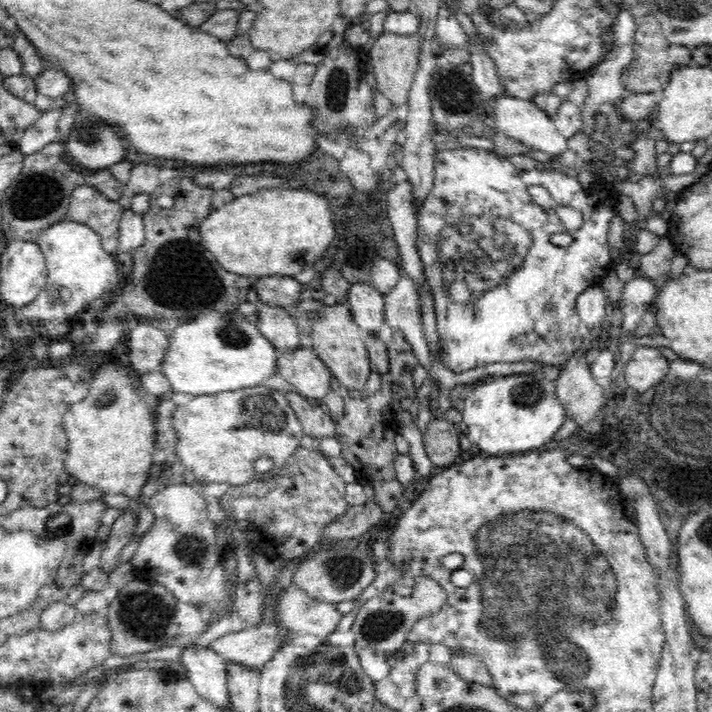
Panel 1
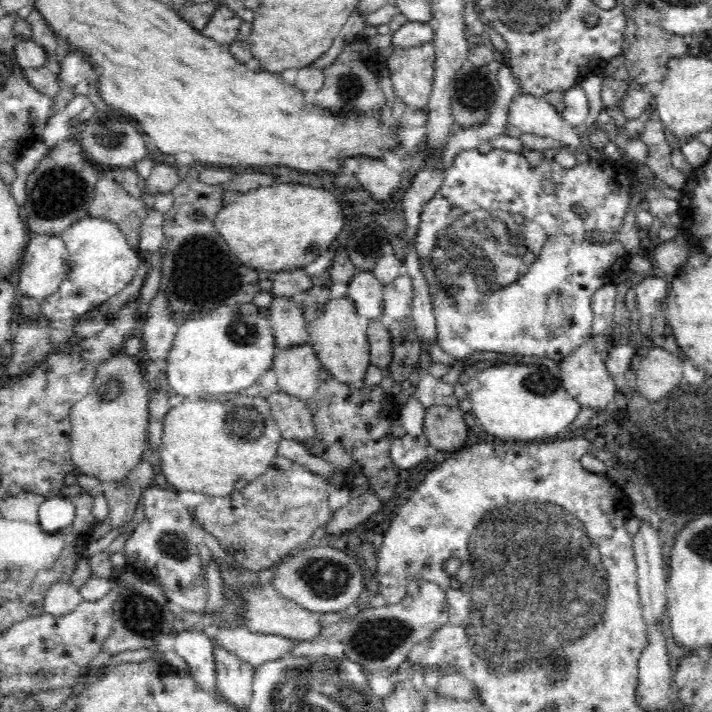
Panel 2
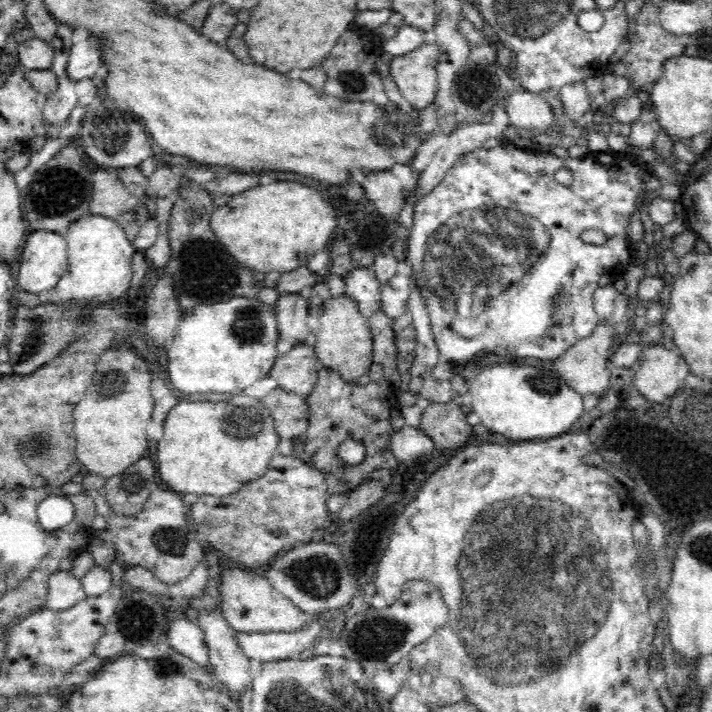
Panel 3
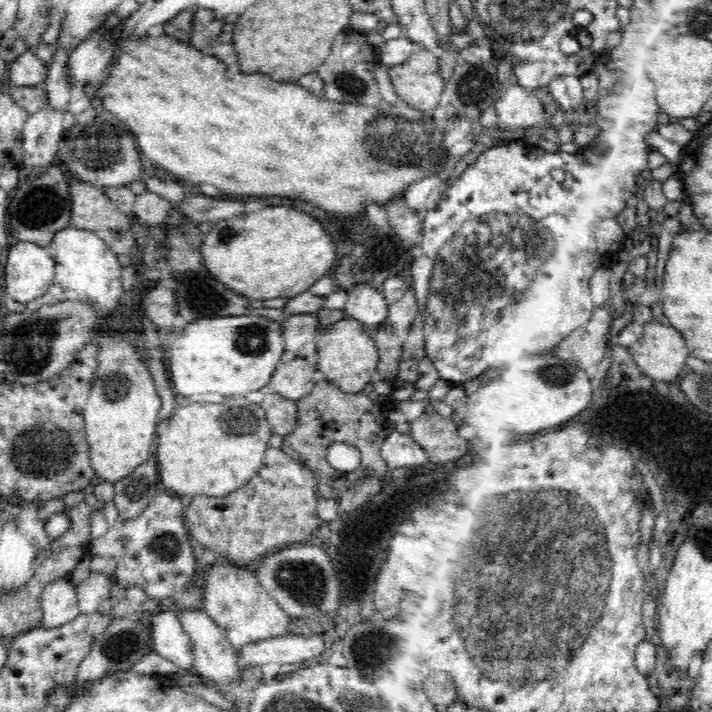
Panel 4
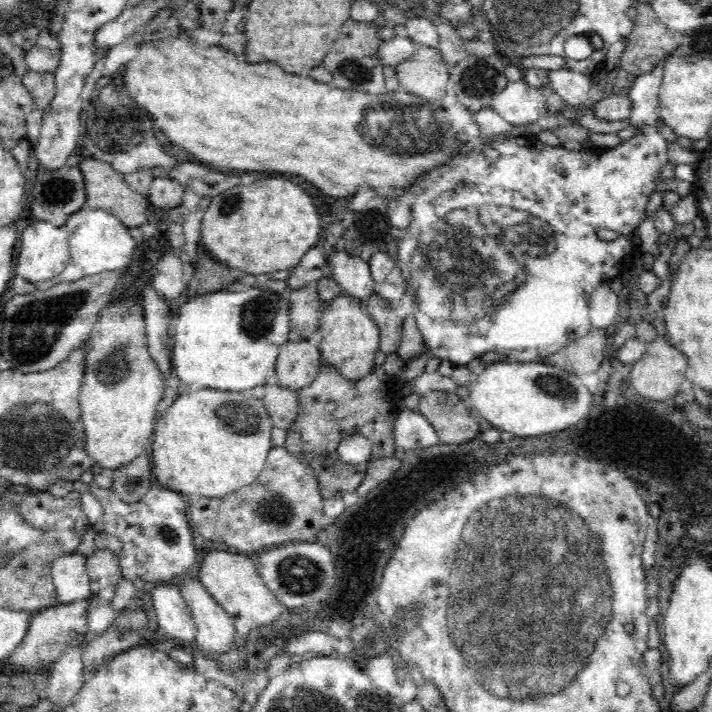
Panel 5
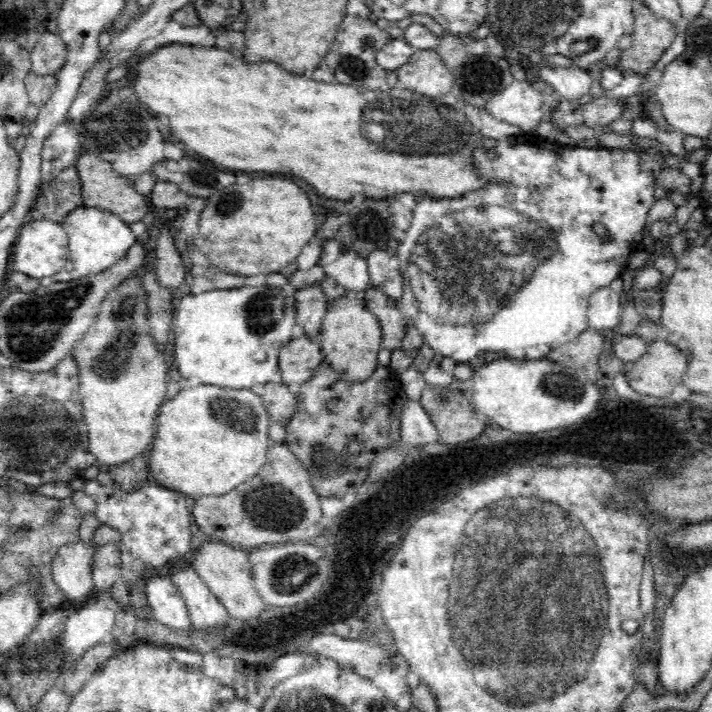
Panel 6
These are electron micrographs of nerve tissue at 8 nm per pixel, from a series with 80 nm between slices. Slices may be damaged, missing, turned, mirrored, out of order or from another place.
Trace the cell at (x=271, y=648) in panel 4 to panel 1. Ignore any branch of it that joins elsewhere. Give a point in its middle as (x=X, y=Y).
(x=247, y=647)

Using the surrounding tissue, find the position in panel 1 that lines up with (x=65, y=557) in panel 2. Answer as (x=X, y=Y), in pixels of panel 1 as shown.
(x=63, y=566)

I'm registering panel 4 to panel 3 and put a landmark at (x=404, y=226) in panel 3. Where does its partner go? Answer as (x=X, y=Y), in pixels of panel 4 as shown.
(x=417, y=245)

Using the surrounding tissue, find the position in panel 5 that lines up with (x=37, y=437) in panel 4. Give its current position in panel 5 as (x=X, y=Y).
(x=28, y=427)

